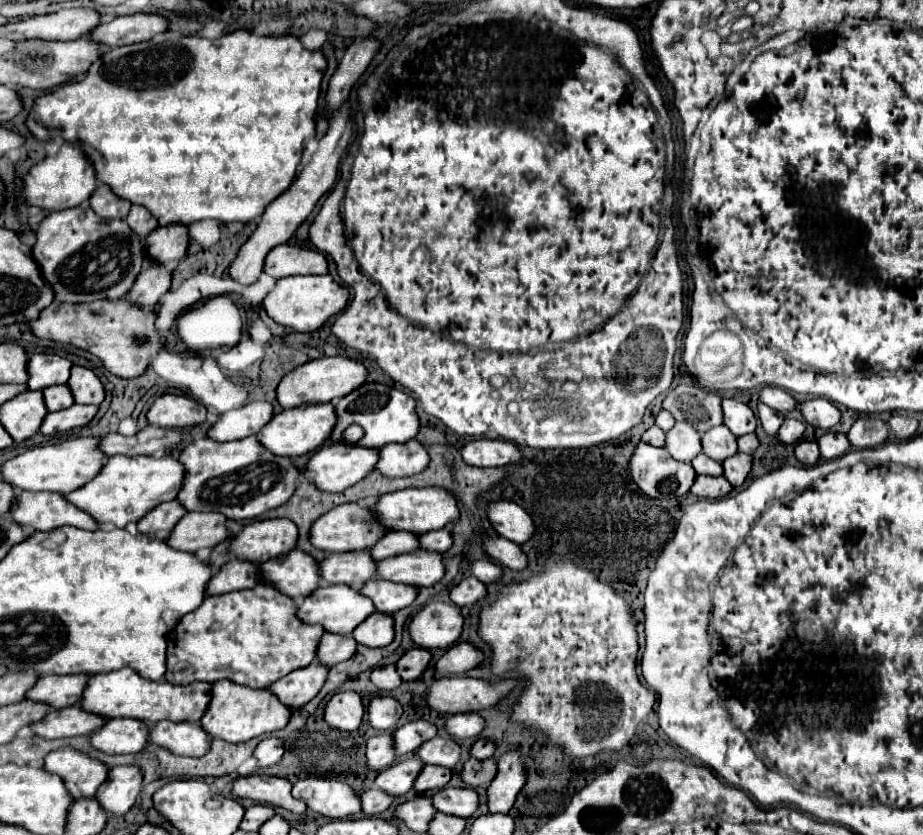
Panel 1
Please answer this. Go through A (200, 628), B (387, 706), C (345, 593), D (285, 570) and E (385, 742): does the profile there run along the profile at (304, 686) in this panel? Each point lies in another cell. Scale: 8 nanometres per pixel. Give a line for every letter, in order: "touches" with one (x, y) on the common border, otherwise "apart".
A: touches (290, 673)
B: apart
C: apart
D: apart
E: apart

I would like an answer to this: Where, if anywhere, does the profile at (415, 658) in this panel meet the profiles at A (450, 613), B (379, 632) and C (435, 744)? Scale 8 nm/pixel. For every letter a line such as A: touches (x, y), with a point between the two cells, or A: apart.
A: touches (422, 647)
B: apart
C: apart

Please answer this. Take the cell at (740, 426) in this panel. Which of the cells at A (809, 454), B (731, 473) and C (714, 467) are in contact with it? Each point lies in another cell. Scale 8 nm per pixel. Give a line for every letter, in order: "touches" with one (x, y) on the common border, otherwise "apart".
A: apart
B: apart
C: apart

